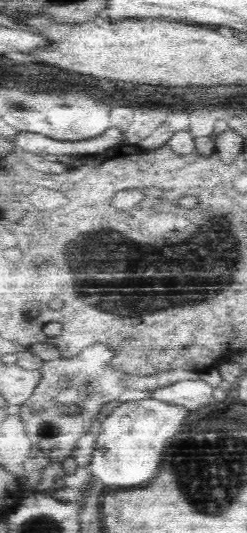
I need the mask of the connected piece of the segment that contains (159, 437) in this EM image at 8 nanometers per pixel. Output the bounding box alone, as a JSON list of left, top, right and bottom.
[87,397,187,486]

